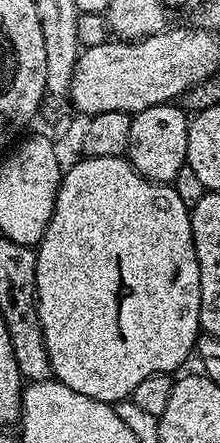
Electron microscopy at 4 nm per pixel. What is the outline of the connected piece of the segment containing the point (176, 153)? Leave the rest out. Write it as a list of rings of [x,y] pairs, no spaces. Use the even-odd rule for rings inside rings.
[[[179,104],[145,108],[132,117],[125,157],[141,177],[150,182],[174,183],[177,172],[187,165],[188,121],[188,111]]]

